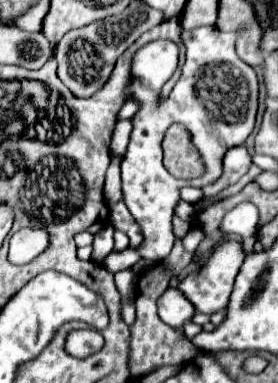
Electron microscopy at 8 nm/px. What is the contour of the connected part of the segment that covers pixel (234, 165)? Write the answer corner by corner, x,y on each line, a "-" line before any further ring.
244,145
228,149
228,153
224,157
224,175
216,183
204,187
204,195
214,197
214,195
222,193
228,185
234,185
250,169
250,165
252,165
252,157

